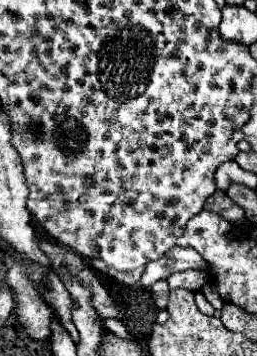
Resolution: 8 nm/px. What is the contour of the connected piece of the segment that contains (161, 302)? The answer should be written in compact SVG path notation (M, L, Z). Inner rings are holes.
M157 281L155 285L150 287L150 291L155 305L159 309L166 309L170 293L170 287L167 285L167 281Z

